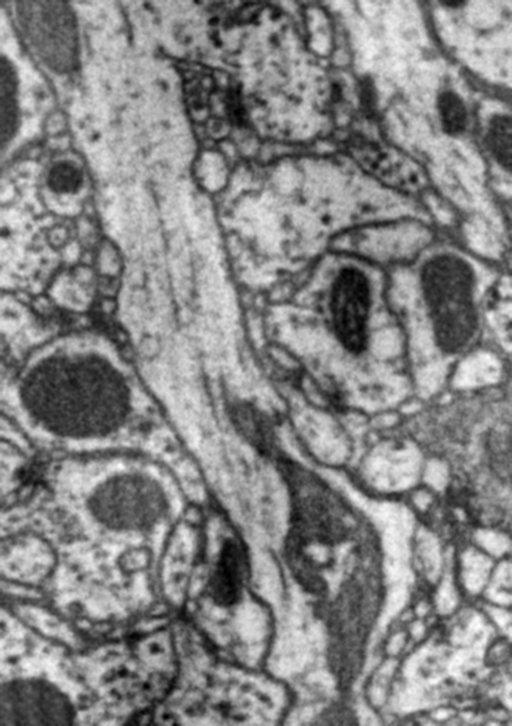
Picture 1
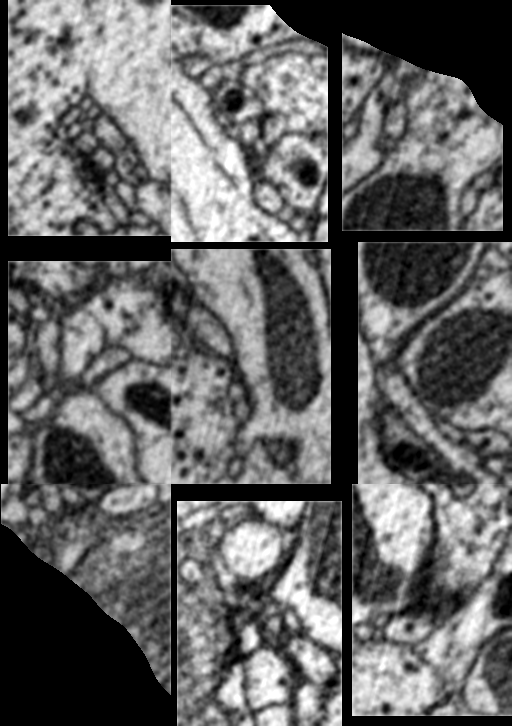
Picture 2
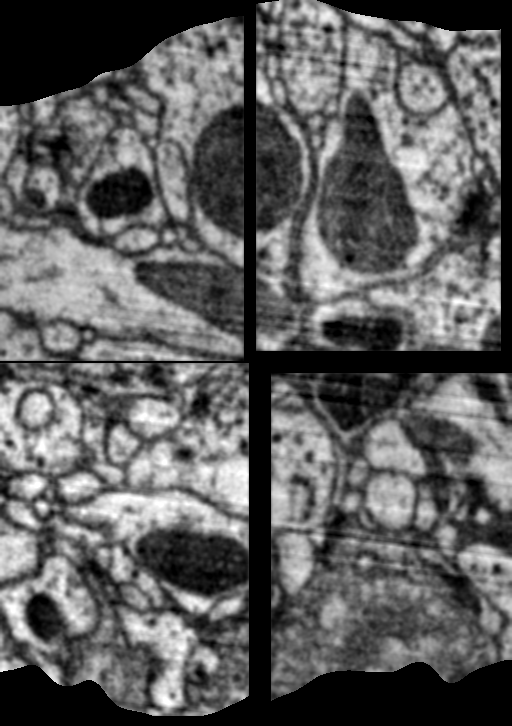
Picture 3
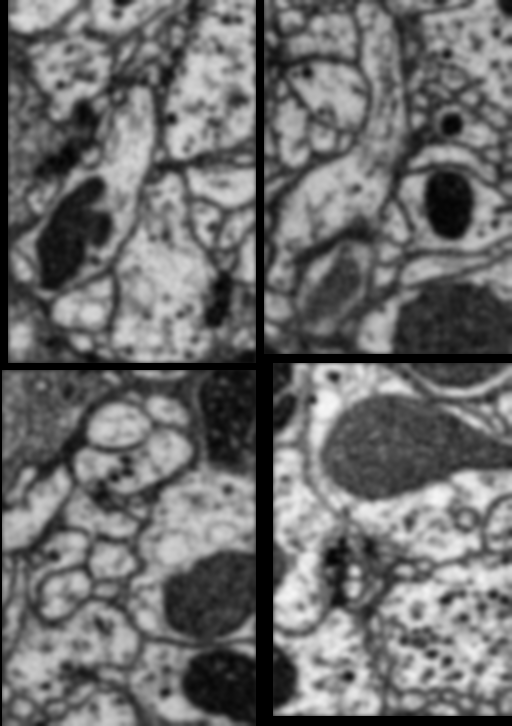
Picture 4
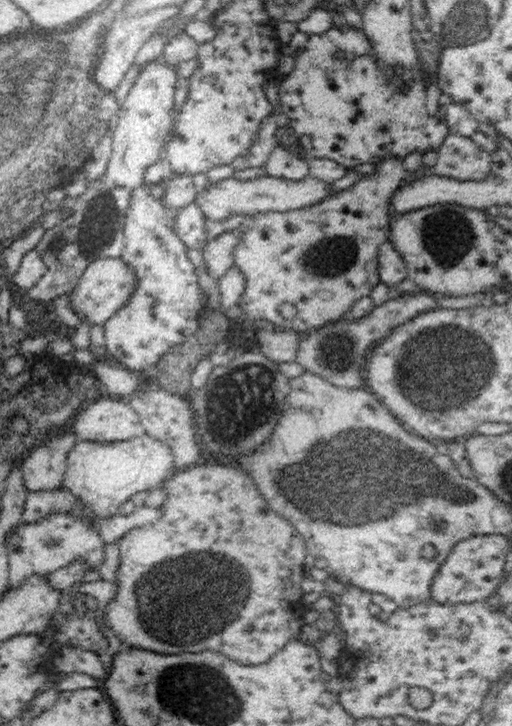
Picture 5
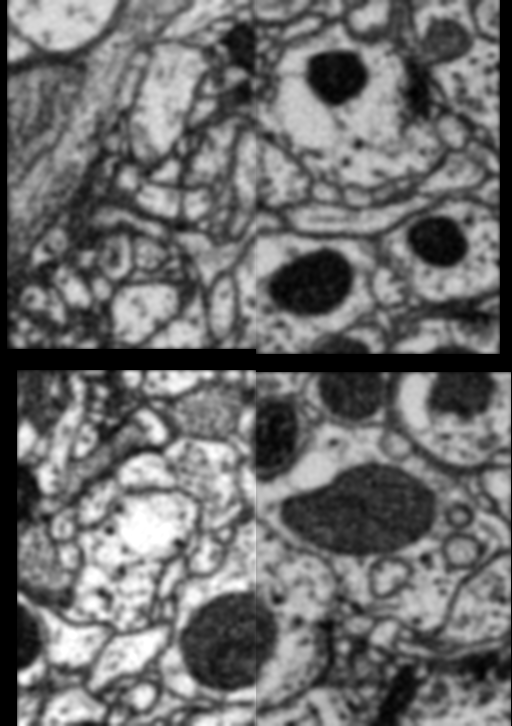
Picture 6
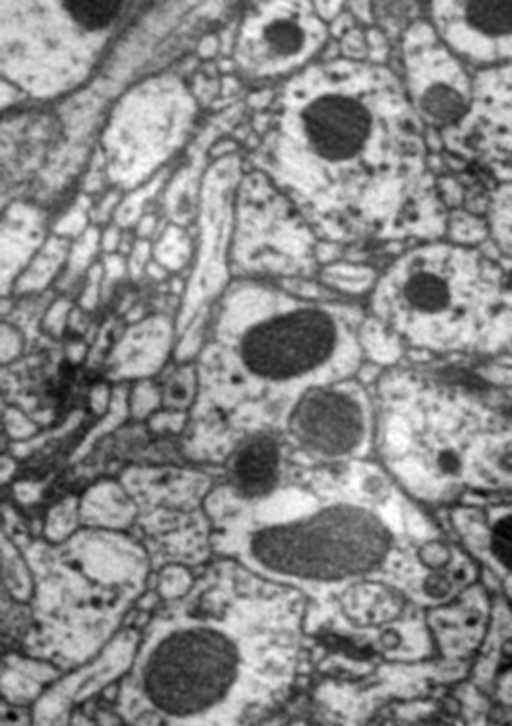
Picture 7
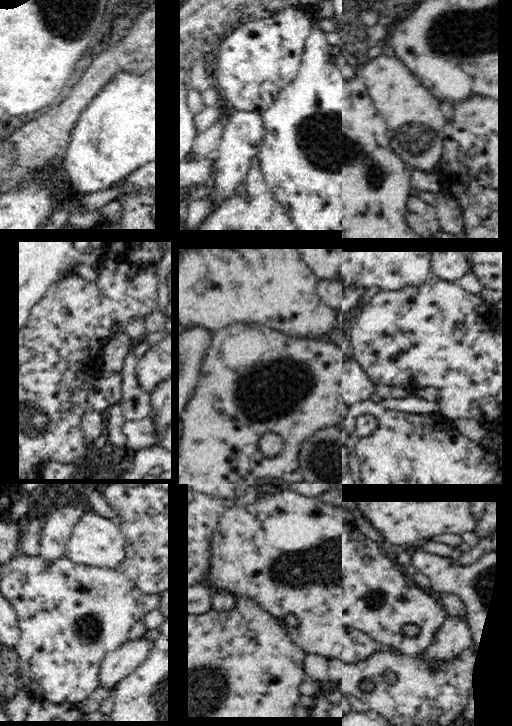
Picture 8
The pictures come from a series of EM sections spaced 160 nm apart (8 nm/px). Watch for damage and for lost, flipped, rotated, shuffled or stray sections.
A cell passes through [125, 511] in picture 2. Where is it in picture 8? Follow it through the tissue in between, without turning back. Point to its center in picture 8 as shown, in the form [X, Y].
[161, 360]

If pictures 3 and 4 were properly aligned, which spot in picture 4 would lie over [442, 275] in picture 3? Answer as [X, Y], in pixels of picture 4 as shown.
[322, 514]

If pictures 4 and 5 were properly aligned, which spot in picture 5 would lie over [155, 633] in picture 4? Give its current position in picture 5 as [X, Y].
[127, 632]

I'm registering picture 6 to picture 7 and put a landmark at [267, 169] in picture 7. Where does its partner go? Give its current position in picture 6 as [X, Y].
[274, 118]

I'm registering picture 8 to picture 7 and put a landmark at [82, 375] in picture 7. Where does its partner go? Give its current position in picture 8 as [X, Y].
[86, 404]

